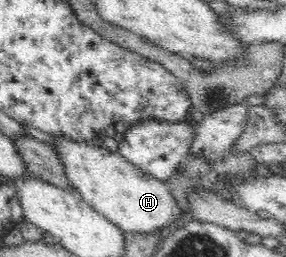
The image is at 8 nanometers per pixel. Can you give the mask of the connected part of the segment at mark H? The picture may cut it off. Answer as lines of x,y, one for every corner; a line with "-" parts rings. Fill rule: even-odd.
69,136
54,137
52,147
65,168
69,186
97,213
126,232
151,233
175,223
185,208
177,205
165,182
140,171
118,151
113,152
96,142
73,140

